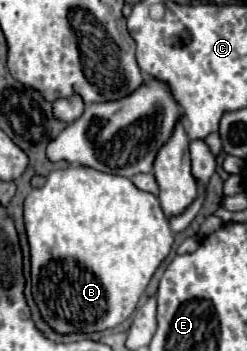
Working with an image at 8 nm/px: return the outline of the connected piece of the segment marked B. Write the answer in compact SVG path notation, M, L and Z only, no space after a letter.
M70 165L68 169L54 169L54 171L50 171L46 175L44 185L42 187L34 187L28 193L28 197L24 199L24 225L26 225L26 233L28 233L30 255L32 255L32 293L34 293L34 301L38 303L40 313L46 319L46 323L54 331L58 331L58 333L104 331L104 329L112 329L112 327L120 325L122 321L126 321L134 313L134 309L138 305L138 299L146 291L154 271L166 259L166 255L170 253L172 243L174 243L174 235L172 235L170 223L168 223L168 219L166 219L166 215L164 215L156 195L138 189L128 177L112 175L112 173L102 173L102 171L96 171L92 167L84 167L84 165Z

